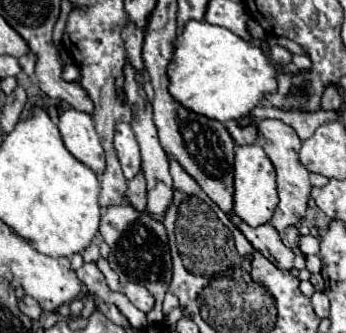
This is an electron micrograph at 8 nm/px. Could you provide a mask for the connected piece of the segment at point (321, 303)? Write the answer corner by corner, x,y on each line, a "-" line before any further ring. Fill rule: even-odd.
315,291
313,297
311,297
311,301
313,301
313,307
315,307
315,313
317,313
319,317
327,317
325,311
329,309
329,301
325,299
325,295
323,295
321,291

